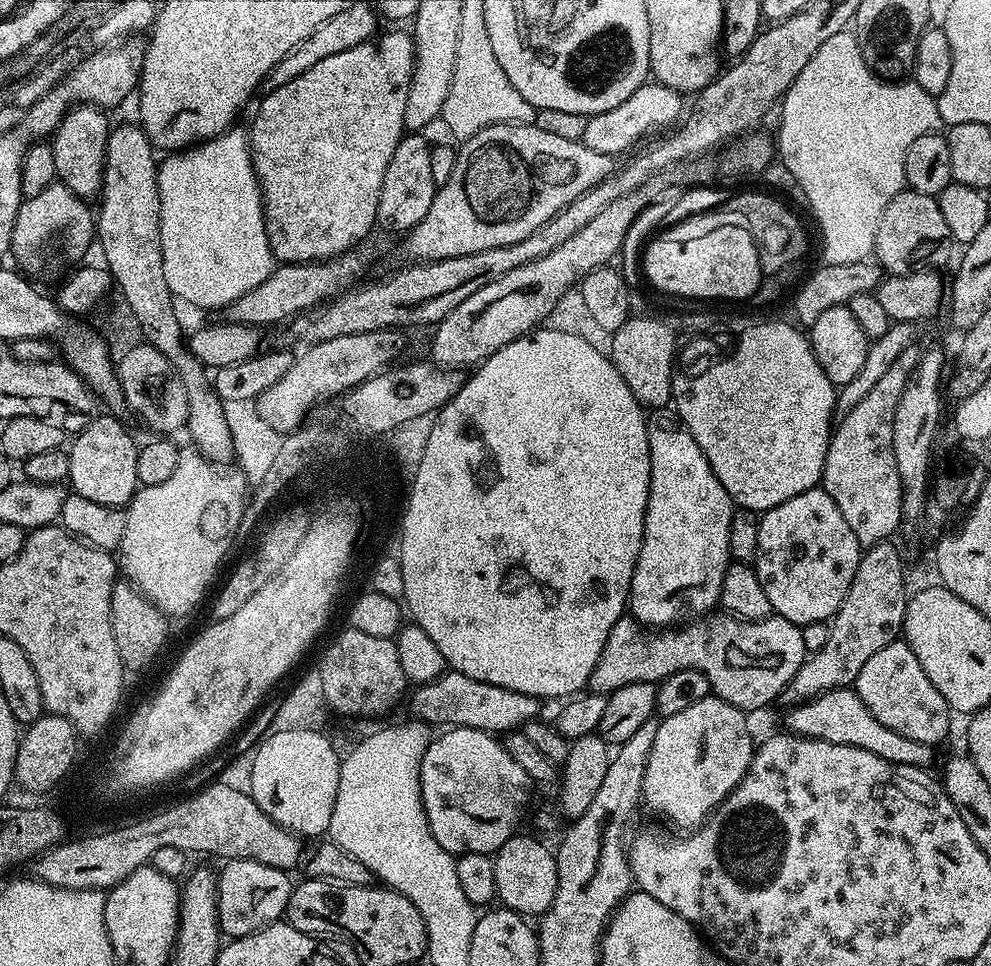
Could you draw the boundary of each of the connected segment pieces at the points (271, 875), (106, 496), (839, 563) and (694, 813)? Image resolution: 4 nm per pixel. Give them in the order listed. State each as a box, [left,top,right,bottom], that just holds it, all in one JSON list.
[[216,860,294,937],[67,414,138,508],[754,486,862,626],[643,695,754,830]]

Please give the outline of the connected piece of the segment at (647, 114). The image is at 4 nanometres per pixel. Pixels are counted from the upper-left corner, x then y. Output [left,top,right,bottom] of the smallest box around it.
[582,82,685,157]

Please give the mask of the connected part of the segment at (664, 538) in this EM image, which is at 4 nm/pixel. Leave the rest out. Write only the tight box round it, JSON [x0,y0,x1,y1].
[628,407,734,630]

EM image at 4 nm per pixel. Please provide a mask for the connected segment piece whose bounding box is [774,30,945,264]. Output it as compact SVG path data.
M845 30L818 46L818 54L794 78L779 101L778 112L779 108L780 133L774 136L778 160L788 167L789 177L796 180L820 223L820 232L824 235L823 259L829 264L869 259L876 247L882 210L886 210L890 198L905 191L906 150L910 150L914 138L940 132L945 127L944 119L938 114L936 97L926 94L915 82L880 79L866 66L855 31Z

